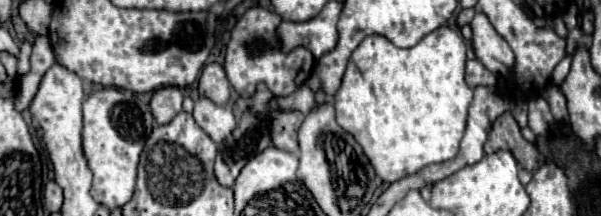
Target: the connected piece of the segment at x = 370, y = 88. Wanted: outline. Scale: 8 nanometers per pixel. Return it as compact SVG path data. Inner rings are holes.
M448 25L438 27L410 49L400 49L382 35L370 35L352 53L342 85L334 95L336 121L358 139L364 155L376 169L376 175L386 183L394 183L406 175L418 173L426 165L456 157L466 129L468 105L472 101L472 89L468 87L464 73L466 43L460 31Z

